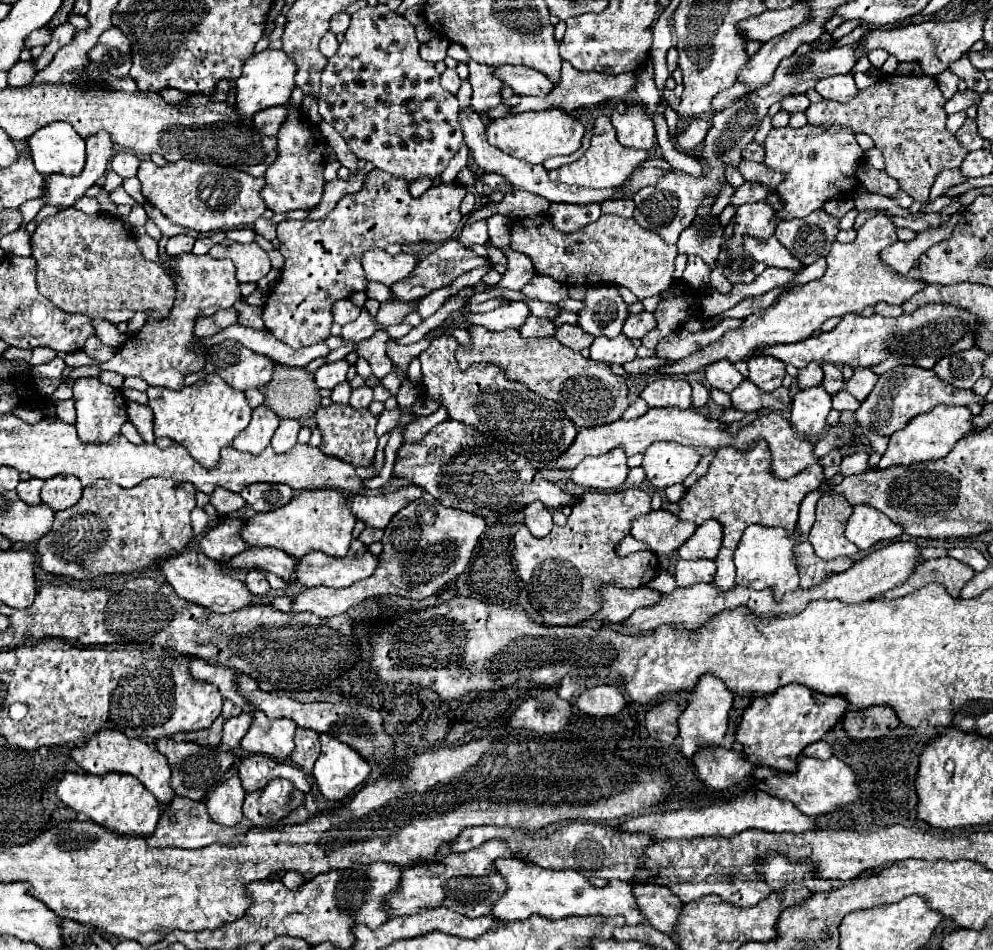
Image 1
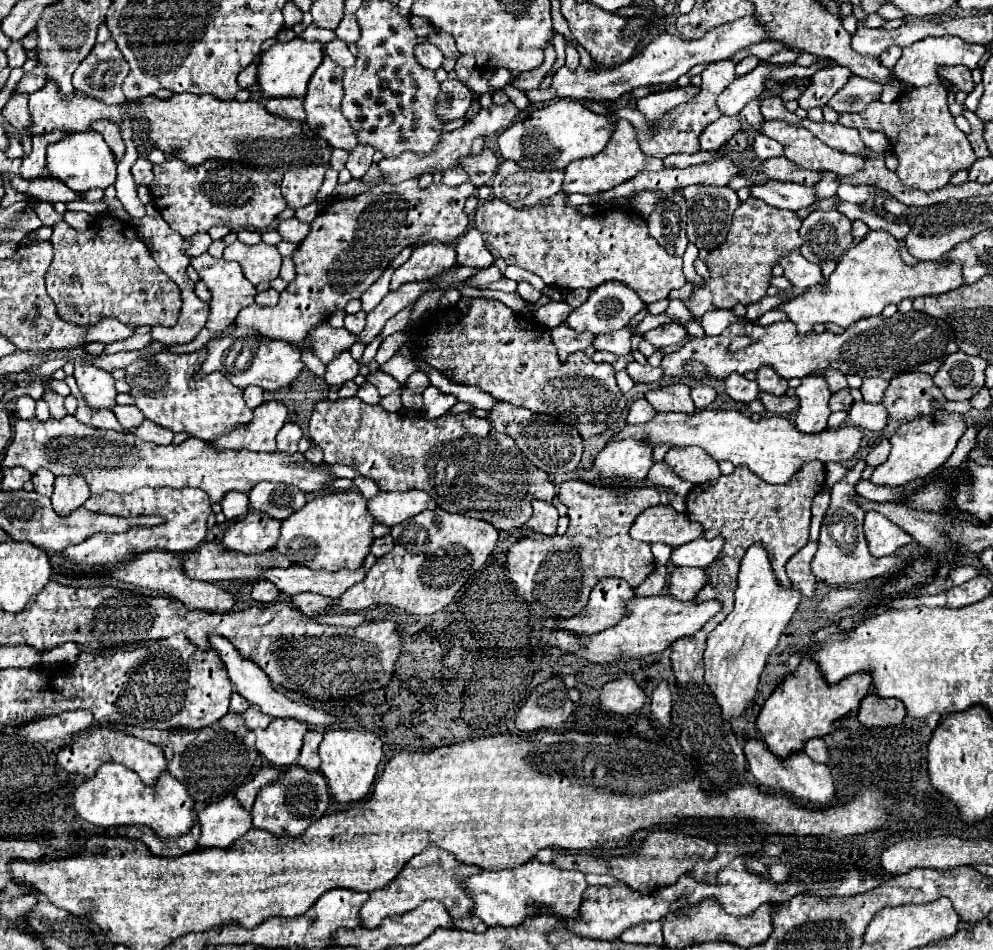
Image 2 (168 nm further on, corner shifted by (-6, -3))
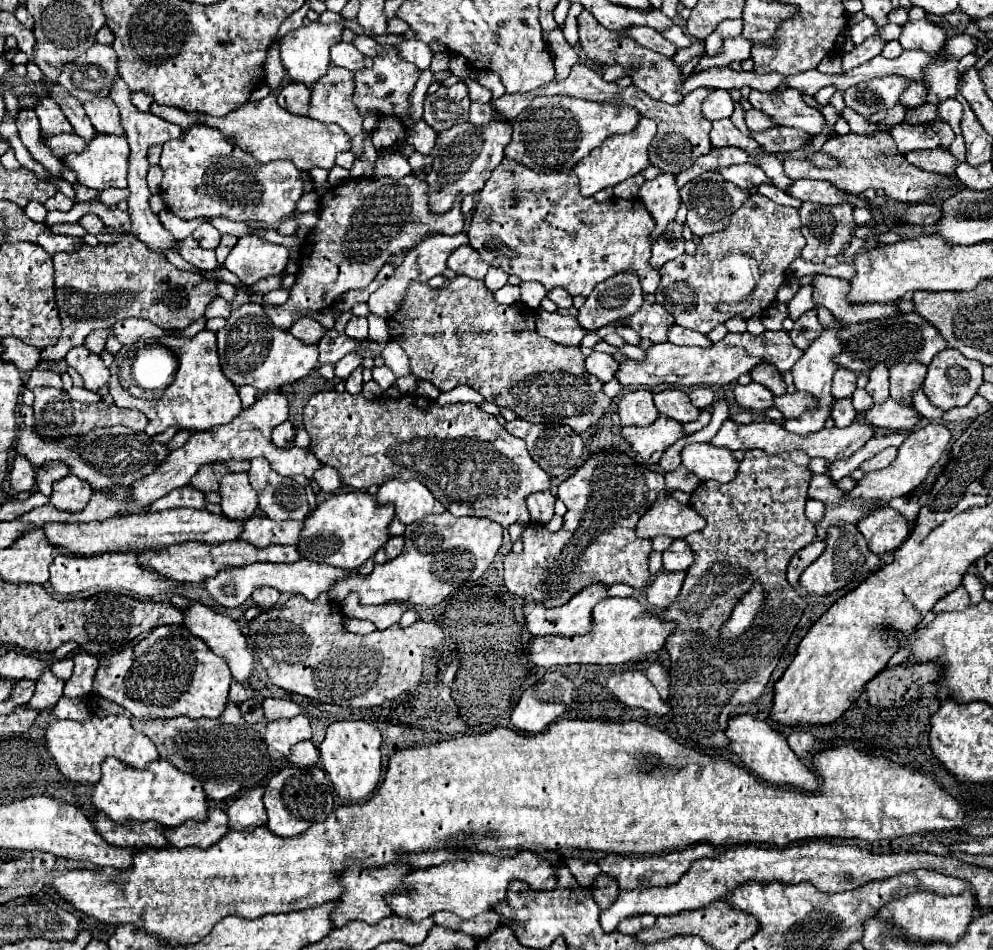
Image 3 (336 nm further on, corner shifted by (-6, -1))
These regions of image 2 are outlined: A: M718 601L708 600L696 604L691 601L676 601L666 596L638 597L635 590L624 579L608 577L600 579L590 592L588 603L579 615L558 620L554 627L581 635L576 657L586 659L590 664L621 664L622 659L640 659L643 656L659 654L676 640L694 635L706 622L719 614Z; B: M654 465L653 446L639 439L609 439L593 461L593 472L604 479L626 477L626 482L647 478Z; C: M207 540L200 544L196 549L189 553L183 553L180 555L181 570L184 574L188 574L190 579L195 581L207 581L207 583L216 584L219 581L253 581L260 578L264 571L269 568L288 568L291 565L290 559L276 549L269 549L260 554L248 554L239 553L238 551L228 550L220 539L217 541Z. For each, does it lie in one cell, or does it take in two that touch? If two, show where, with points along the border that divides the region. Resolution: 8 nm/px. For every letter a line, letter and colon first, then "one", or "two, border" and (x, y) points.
A: two, border (635, 597), (626, 605), (626, 613), (623, 617), (613, 625), (594, 634), (582, 636)
B: one
C: one

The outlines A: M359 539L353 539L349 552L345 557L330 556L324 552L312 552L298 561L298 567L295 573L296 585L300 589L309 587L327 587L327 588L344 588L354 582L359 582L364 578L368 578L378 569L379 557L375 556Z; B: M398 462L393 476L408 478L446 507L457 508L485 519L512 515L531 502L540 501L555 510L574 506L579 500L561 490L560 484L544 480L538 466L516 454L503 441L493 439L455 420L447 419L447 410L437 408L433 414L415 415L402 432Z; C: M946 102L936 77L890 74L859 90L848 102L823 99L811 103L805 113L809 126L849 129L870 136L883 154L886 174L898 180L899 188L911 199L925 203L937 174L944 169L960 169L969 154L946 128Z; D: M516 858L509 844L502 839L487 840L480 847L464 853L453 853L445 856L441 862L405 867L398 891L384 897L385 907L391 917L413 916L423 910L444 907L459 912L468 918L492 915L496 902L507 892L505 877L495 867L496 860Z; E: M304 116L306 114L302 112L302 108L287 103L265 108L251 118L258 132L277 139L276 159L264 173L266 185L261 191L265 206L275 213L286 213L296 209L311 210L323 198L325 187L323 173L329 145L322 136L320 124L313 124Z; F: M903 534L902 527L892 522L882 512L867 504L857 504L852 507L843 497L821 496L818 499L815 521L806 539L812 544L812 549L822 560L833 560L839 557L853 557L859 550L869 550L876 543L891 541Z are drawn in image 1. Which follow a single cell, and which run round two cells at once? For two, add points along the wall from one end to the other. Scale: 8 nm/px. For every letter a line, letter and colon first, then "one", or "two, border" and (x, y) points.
A: one
B: two, border (447, 419), (434, 425), (420, 439), (404, 443)
C: one
D: one
E: two, border (285, 105), (286, 115), (275, 137)
F: two, border (853, 507), (845, 524), (844, 534), (859, 549)

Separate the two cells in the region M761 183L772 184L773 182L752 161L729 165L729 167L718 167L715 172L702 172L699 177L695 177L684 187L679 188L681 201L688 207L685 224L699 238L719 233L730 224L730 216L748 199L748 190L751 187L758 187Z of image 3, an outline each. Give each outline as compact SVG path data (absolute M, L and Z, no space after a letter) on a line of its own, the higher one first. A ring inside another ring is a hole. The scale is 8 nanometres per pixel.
M752 161L729 165L729 167L718 167L715 172L717 175L722 176L725 181L729 181L729 183L735 184L743 190L758 187L761 183L773 183L764 171Z
M708 171L679 188L679 194L681 201L688 207L685 224L696 237L703 238L719 233L730 224L730 216L748 199L749 191L725 181L716 172Z

